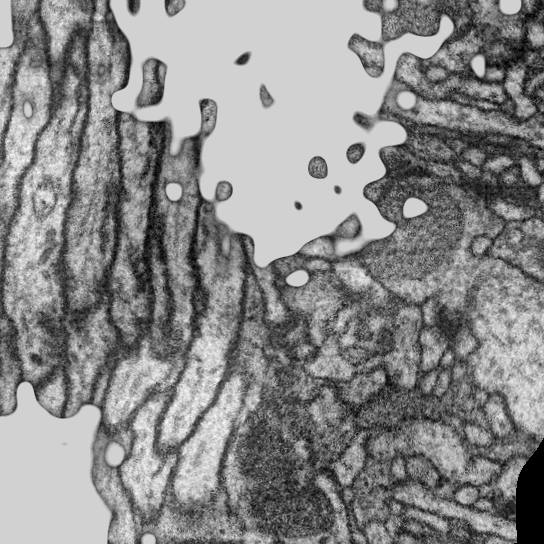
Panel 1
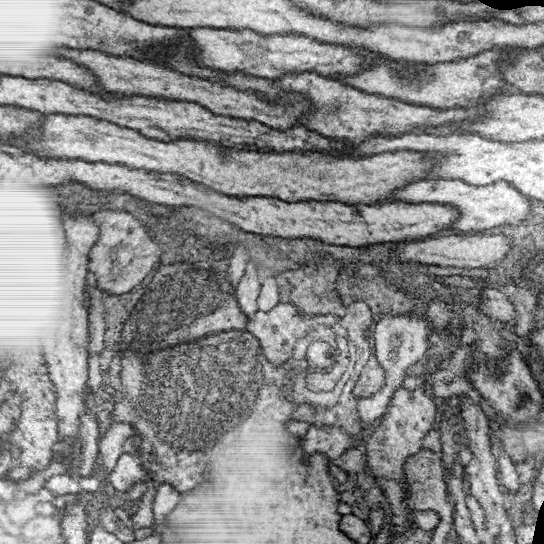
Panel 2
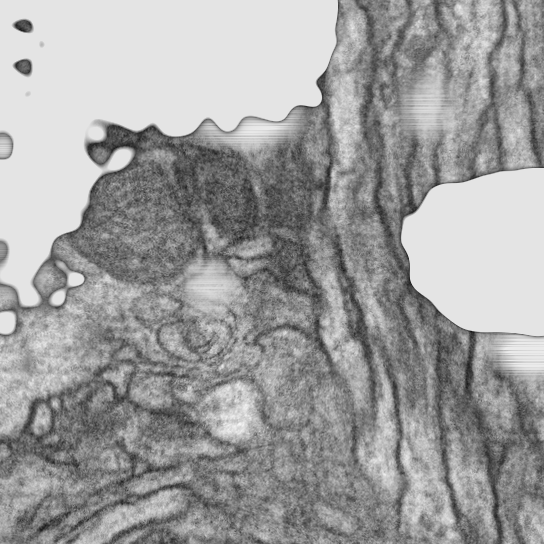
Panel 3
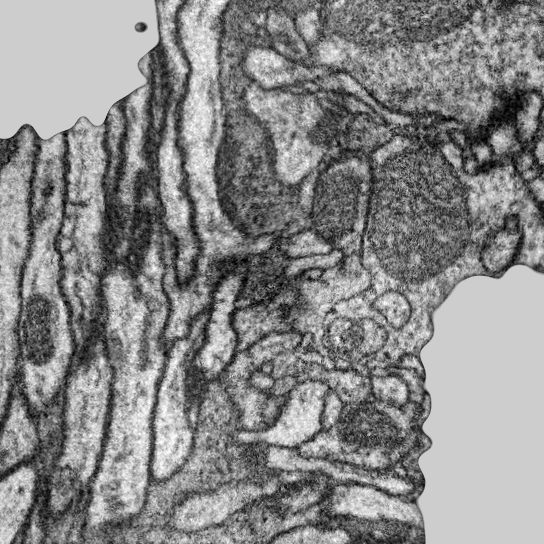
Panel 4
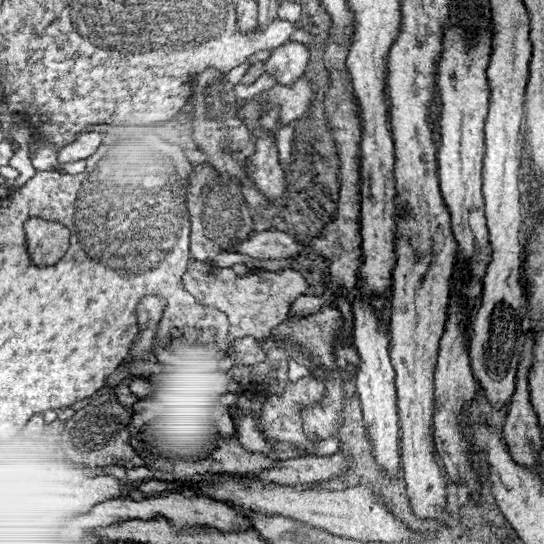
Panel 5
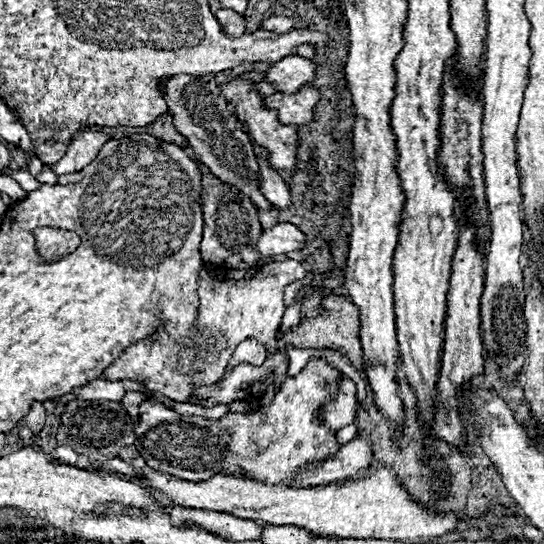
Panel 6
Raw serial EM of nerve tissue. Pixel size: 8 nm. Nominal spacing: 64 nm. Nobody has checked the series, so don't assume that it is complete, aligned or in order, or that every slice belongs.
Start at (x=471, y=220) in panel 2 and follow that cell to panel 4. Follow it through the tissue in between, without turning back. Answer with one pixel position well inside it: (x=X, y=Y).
(x=173, y=424)

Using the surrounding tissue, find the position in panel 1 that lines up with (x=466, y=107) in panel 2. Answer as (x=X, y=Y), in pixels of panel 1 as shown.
(x=62, y=412)

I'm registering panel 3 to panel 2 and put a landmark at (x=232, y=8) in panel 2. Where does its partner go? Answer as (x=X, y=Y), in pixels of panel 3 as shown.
(x=523, y=153)

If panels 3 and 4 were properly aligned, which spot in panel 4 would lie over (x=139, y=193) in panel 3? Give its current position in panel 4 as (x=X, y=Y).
(x=417, y=188)

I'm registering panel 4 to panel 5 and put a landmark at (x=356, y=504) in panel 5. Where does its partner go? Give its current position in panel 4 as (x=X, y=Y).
(x=200, y=492)

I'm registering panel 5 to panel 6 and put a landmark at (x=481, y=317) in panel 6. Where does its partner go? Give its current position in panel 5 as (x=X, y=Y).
(x=474, y=333)

